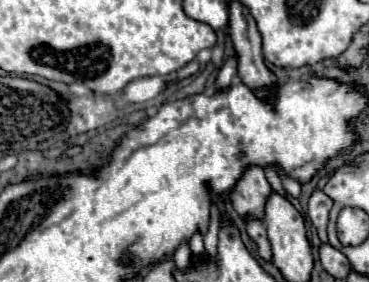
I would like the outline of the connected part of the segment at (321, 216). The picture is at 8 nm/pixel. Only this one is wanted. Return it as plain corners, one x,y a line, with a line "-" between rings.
314,191
312,197
310,197
310,203
308,203
308,217
312,221
312,225
316,227
318,231
318,237
322,243
328,243
328,237
326,237
326,223
328,223
328,213
332,209
332,199
326,197
322,191

